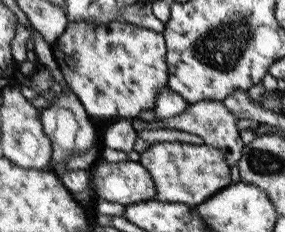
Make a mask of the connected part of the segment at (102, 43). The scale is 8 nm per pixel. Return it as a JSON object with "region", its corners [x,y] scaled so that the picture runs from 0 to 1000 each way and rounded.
{"region":[[[298,91],[239,95],[228,138],[179,203],[221,341],[319,513],[368,522],[372,534],[414,509],[470,517],[495,483],[537,474],[551,401],[589,371],[593,315],[572,151],[519,121],[425,91],[389,91],[347,112]]]}

